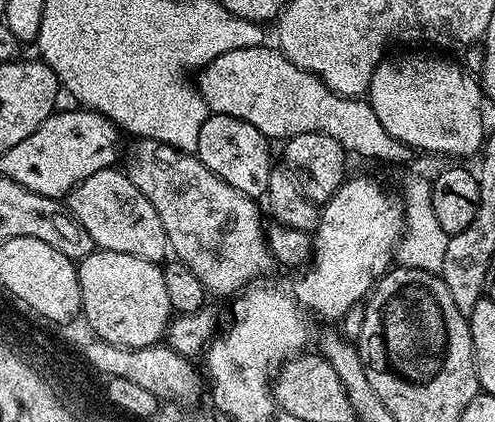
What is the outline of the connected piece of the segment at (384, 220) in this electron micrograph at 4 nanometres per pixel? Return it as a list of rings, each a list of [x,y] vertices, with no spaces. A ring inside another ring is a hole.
[[[367,175],[348,178],[337,189],[337,193],[333,193],[333,197],[322,204],[319,223],[313,232],[313,254],[309,260],[313,269],[304,270],[304,275],[295,283],[295,295],[300,305],[316,311],[323,319],[342,320],[344,313],[362,304],[380,277],[387,274],[396,258],[396,247],[403,229],[404,208],[398,198],[390,199],[386,189]]]

